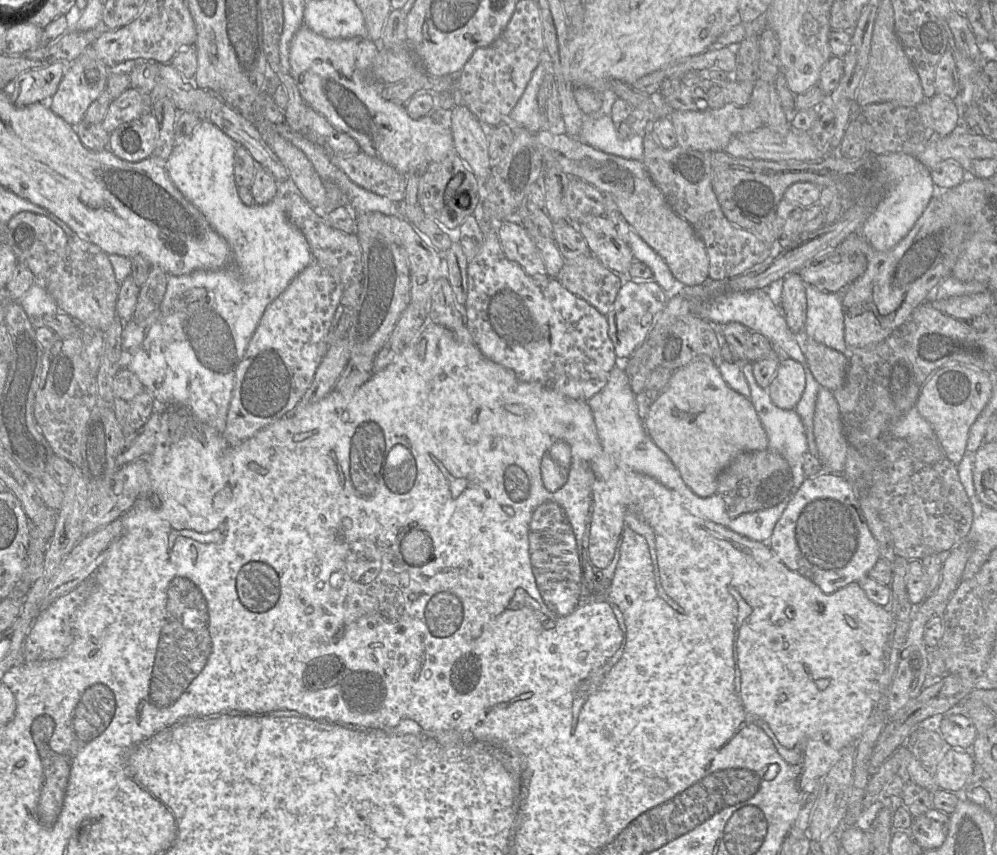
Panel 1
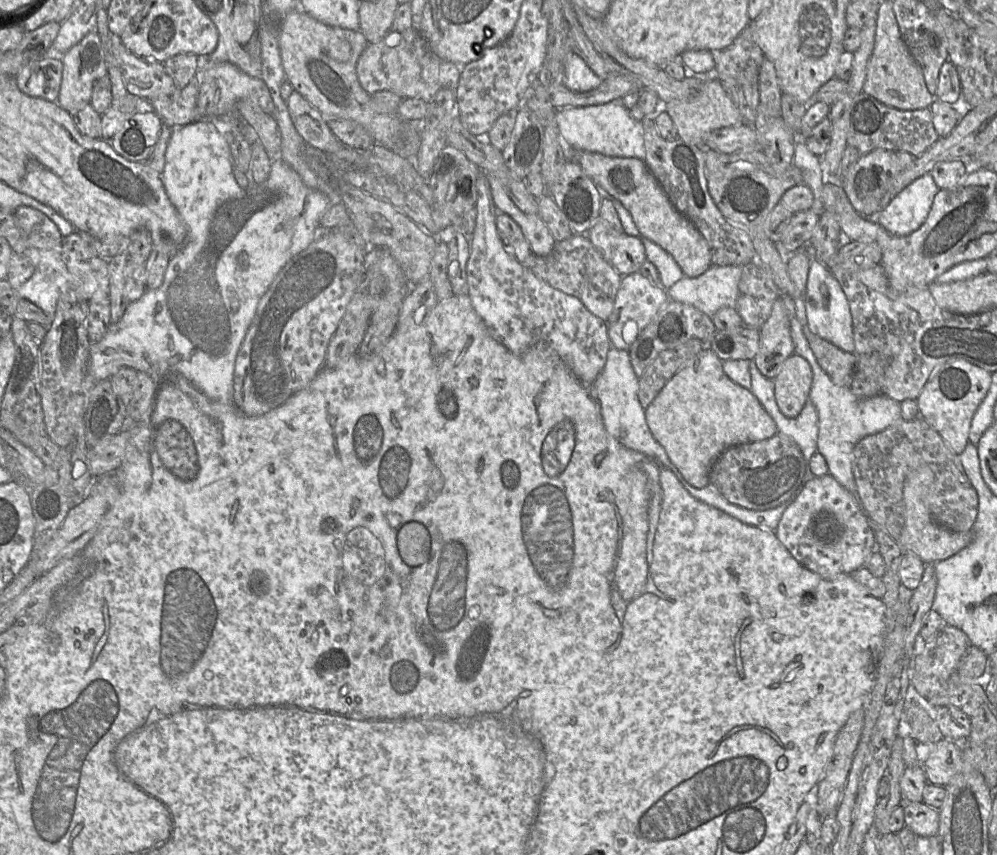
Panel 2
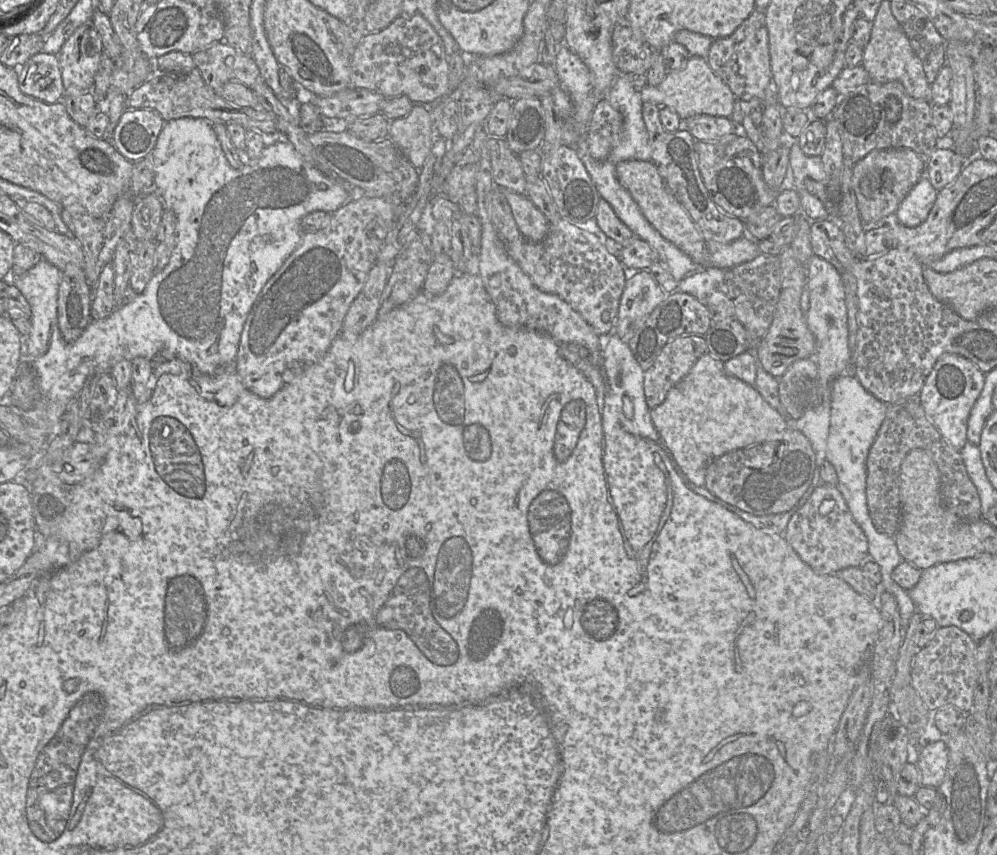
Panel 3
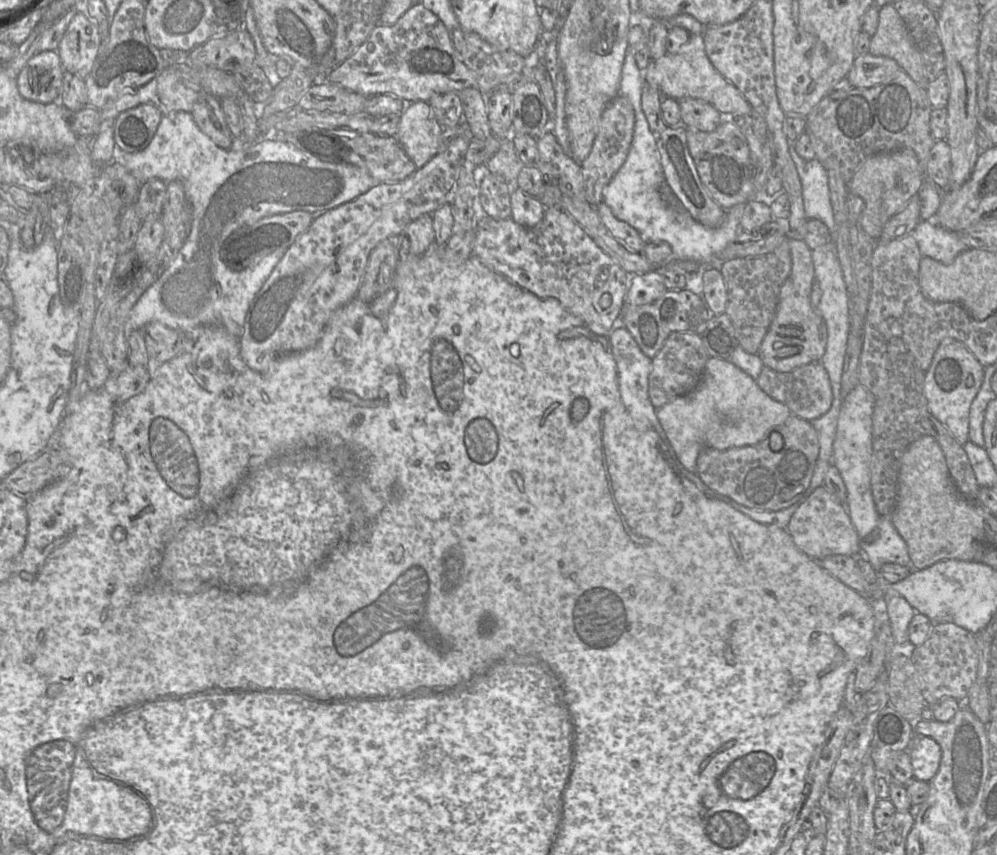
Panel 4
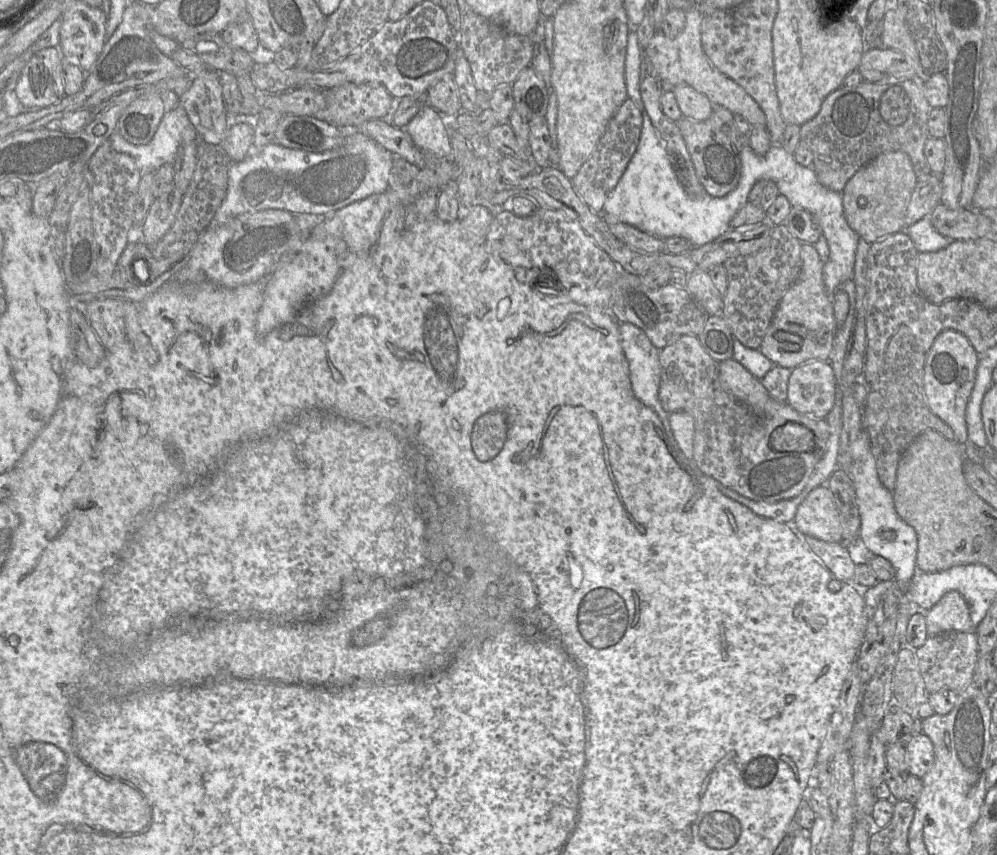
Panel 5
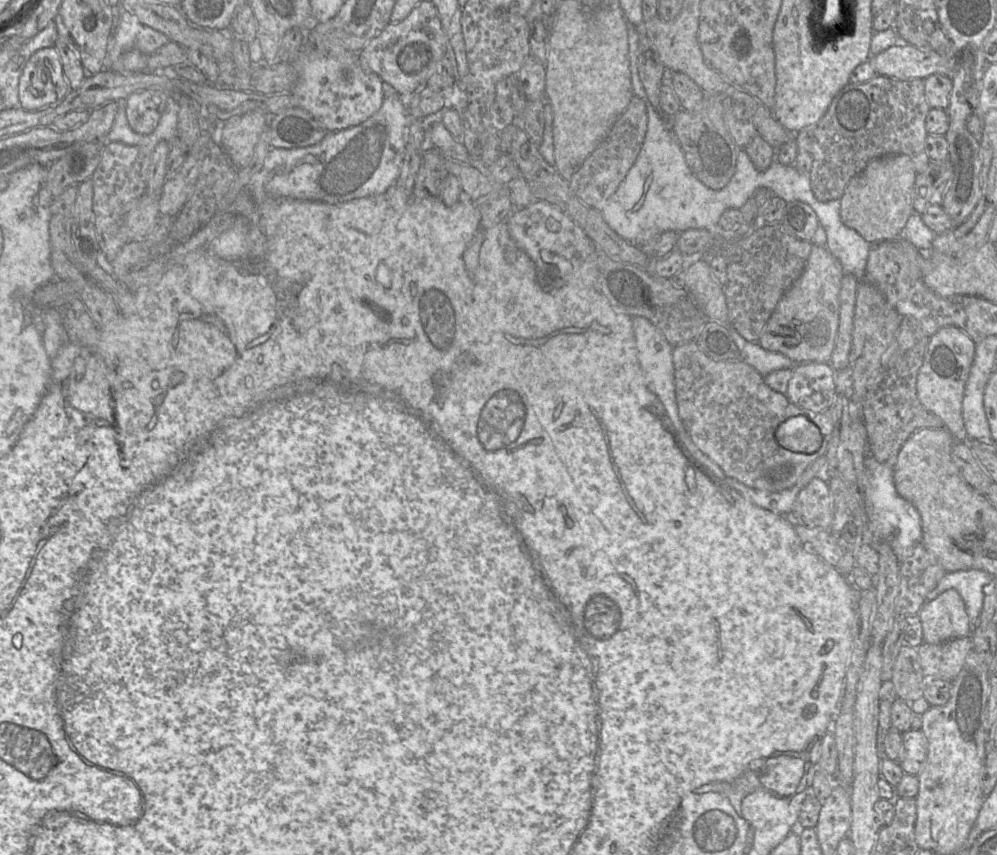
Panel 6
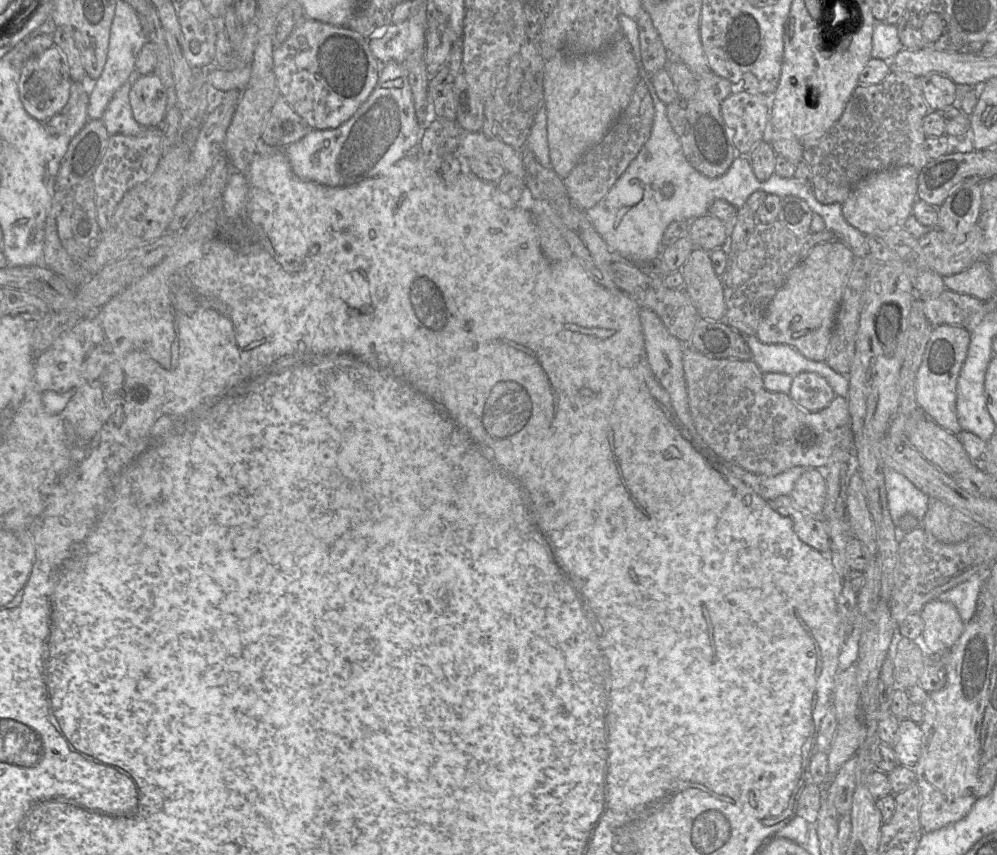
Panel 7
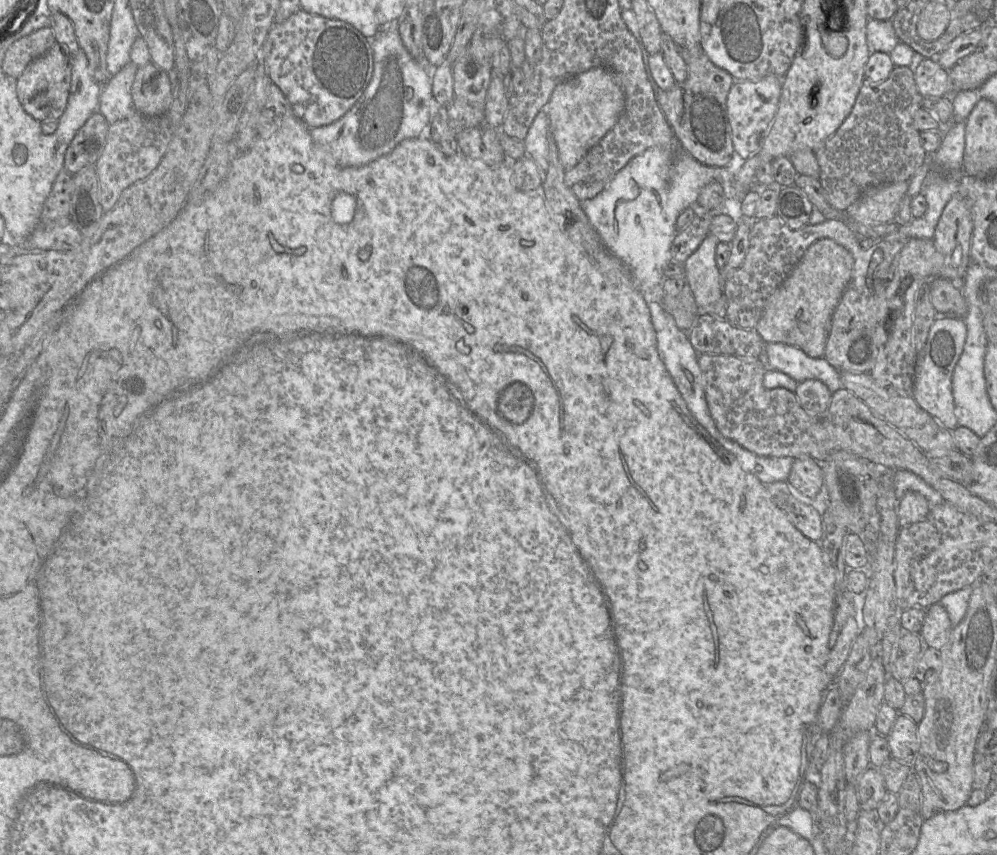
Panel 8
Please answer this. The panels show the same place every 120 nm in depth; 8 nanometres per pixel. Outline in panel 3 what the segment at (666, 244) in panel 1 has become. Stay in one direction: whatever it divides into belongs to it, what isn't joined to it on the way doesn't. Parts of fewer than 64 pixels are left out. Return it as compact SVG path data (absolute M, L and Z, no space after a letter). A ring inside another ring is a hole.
M626 160L616 164L616 177L631 195L647 221L661 236L677 246L699 266L708 263L707 242L685 210L667 188L652 161Z

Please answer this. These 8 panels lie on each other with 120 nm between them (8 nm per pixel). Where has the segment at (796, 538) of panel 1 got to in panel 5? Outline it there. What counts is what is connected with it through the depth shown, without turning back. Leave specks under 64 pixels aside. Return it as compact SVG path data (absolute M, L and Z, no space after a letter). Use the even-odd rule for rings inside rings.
M826 484L813 489L798 506L792 525L803 535L825 542L842 543L840 515Z

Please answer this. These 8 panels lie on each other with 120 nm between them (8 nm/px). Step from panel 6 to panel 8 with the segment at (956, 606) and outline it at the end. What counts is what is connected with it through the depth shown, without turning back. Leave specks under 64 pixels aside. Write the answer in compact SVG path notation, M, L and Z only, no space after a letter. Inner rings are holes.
M935 603L926 609L921 636L929 647L942 649L948 642L953 628L949 615L941 603Z

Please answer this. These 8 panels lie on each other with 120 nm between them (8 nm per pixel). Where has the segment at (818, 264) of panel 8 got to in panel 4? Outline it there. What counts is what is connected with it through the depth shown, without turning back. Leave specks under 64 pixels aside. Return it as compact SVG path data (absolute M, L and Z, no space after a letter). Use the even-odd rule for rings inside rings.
M789 237L789 245L791 273L780 289L773 320L757 353L765 366L782 373L791 373L797 367L820 361L827 344L826 322L811 305L810 296L815 281L812 250L800 238Z

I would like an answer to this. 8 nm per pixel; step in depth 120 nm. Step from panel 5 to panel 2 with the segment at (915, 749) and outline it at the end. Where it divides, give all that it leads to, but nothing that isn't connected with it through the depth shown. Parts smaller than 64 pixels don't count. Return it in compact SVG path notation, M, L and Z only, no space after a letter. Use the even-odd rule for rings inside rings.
M943 738L931 747L931 752L922 767L928 784L945 787L953 776L961 772L962 765L962 749L954 741Z

